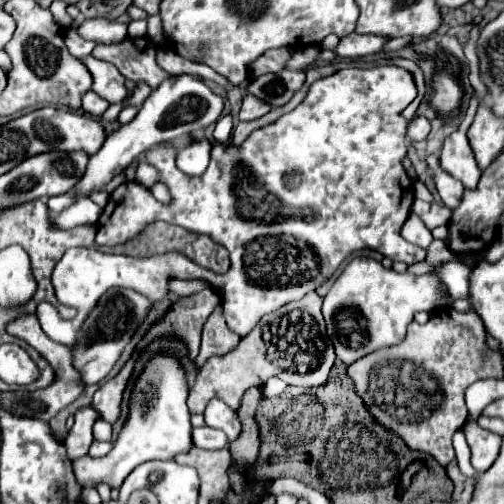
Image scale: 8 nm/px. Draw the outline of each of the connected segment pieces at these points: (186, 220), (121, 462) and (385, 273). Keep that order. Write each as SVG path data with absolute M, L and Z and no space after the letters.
M394 65L372 69L342 69L326 79L314 81L304 101L294 111L282 115L268 127L256 129L242 145L212 145L210 165L200 177L190 177L176 167L178 149L168 147L166 143L154 145L144 153L144 159L160 171L160 179L168 185L174 201L170 205L164 205L156 201L150 189L142 187L140 183L122 183L112 191L98 219L95 243L98 246L123 244L142 233L146 225L162 219L166 223L180 225L186 231L204 233L218 245L226 247L230 253L230 269L224 275L218 275L196 265L180 253L136 259L102 253L88 247L68 249L52 273L52 285L56 289L58 301L62 305L76 307L78 314L76 319L66 321L60 317L54 305L42 301L36 313L44 333L68 347L78 343L78 331L90 315L90 307L94 307L94 303L98 303L98 297L102 297L110 287L128 287L146 295L150 301L160 301L170 295L168 279L204 279L220 295L230 331L234 331L238 337L246 337L258 325L262 315L276 311L290 301L298 301L308 291L318 289L354 251L372 249L392 261L402 261L406 265L418 263L422 259L422 249L410 245L400 237L400 227L410 215L414 201L412 181L402 167L402 157L406 157L408 149L408 121L400 113L414 97L416 85L406 69Z
M158 355L144 367L144 373L140 375L134 387L130 401L130 415L124 429L120 431L118 441L114 443L114 449L102 459L80 457L72 463L78 483L82 487L98 487L100 483L108 483L110 489L118 489L130 475L130 471L134 471L134 467L146 461L168 461L174 459L174 455L178 453L190 451L194 443L190 439L192 425L186 399L188 399L188 385L184 367L174 357Z
M354 257L334 281L322 305L336 355L346 365L352 365L372 351L398 345L406 337L406 327L414 319L414 313L434 311L446 305L448 297L442 293L442 285L434 275L414 277L410 273L396 273L394 269L384 269L374 259Z

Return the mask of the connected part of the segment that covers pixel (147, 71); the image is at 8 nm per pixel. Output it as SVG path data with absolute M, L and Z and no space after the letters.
M128 37L122 43L96 45L92 55L116 65L128 81L144 81L150 89L156 89L164 79L172 77L156 63L156 49L148 37Z

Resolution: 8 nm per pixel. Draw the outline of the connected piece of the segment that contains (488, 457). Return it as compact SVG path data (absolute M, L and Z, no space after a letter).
M478 423L464 425L464 433L466 433L468 445L472 449L472 459L470 459L472 467L478 473L484 473L496 461L502 437L492 433L492 431L488 431L488 429L482 429Z

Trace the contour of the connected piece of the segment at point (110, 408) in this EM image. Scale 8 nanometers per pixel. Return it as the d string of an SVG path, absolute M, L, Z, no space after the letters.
M136 349L133 356L123 366L122 371L118 373L118 377L102 383L100 389L94 393L92 404L100 412L101 417L109 423L118 421L120 417L120 401L122 401L124 389L128 385L128 379L134 371L134 362L138 359L140 352L140 349L139 352Z

